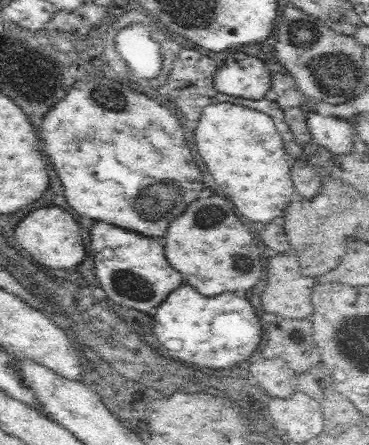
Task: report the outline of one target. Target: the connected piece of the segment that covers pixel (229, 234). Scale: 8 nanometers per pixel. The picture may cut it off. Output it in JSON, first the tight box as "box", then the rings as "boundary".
{"box":[163,195,262,297],"boundary":[[[220,195],[196,199],[172,219],[164,233],[163,247],[168,263],[184,275],[184,281],[208,297],[222,291],[246,291],[260,279],[262,269],[254,237]]]}

